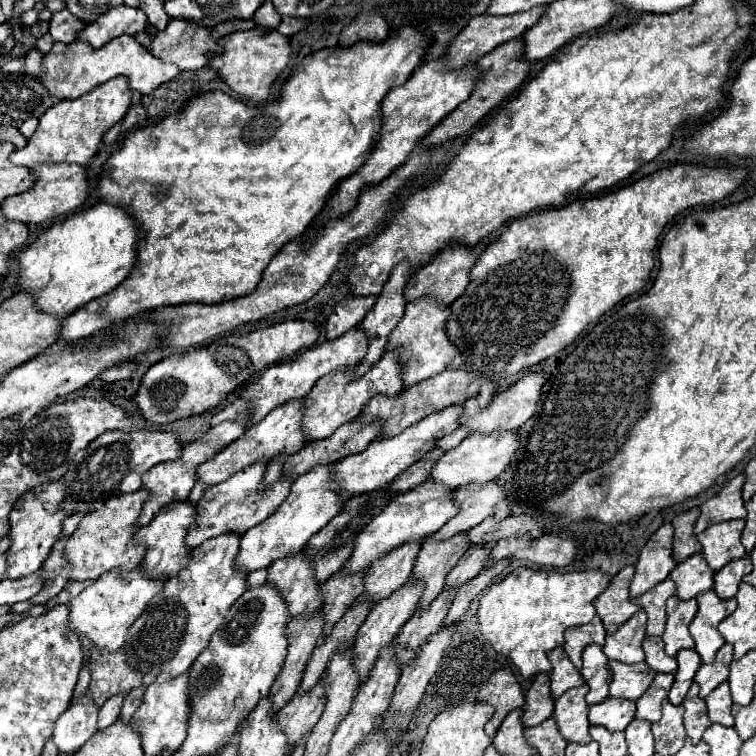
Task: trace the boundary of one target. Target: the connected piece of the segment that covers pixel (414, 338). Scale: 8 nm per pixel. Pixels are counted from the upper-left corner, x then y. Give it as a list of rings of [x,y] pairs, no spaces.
[[[421,297],[405,307],[405,317],[397,323],[397,329],[393,329],[393,337],[389,337],[389,349],[387,349],[387,351],[399,351],[399,363],[403,367],[401,371],[403,389],[409,389],[421,383],[423,379],[429,379],[445,371],[445,367],[459,353],[445,333],[447,317],[449,317],[449,307],[439,305],[437,301],[433,301],[433,297]]]

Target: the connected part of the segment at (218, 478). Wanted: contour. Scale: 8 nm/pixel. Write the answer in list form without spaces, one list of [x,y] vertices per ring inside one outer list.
[[[289,401],[281,407],[275,407],[265,419],[261,419],[251,429],[247,429],[243,437],[233,441],[229,447],[225,447],[213,459],[205,461],[197,469],[197,481],[211,487],[211,485],[217,485],[217,483],[225,481],[227,477],[239,473],[241,469],[253,465],[255,461],[269,461],[269,459],[277,457],[277,453],[289,453],[289,455],[297,453],[305,441],[305,435],[301,431],[301,417],[303,417],[303,401]]]

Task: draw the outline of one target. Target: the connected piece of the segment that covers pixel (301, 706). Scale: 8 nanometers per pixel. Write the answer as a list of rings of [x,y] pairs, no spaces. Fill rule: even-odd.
[[[319,681],[311,691],[295,695],[289,701],[289,705],[281,709],[281,713],[277,715],[277,723],[287,735],[289,753],[293,751],[293,745],[297,745],[297,741],[301,741],[303,735],[309,733],[313,725],[319,721],[323,707],[325,707],[325,685],[323,681]]]

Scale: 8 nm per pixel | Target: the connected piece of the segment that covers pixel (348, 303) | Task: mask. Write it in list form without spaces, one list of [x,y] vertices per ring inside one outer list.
[[[345,297],[341,299],[331,317],[327,319],[327,333],[325,333],[325,339],[337,339],[341,337],[345,331],[357,327],[363,317],[367,315],[367,311],[373,307],[377,297]]]

